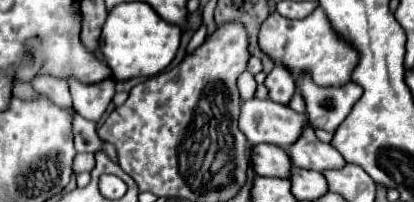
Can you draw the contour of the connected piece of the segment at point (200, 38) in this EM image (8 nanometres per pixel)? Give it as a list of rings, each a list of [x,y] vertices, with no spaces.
[[[204,24],[194,33],[188,47],[187,54],[191,54],[197,47],[199,47],[205,40],[207,34],[207,28]]]

